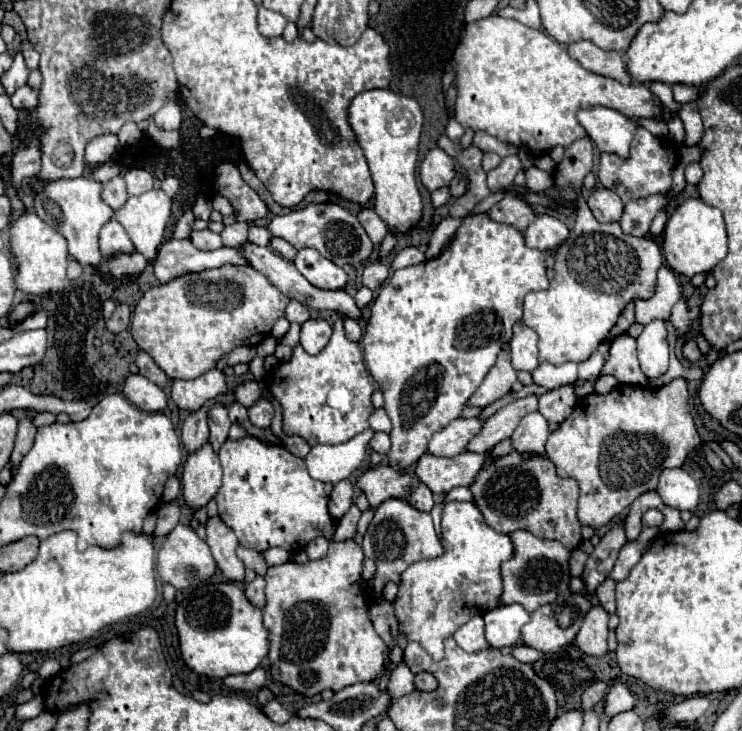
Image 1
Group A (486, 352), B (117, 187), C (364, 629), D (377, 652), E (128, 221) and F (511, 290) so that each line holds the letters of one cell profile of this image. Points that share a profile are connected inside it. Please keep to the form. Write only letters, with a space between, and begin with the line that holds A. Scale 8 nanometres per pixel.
A F
B
C D
E

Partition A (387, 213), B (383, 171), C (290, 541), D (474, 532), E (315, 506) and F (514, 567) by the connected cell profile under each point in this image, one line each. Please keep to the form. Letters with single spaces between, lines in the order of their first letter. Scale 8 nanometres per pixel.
A B
C E
D
F

